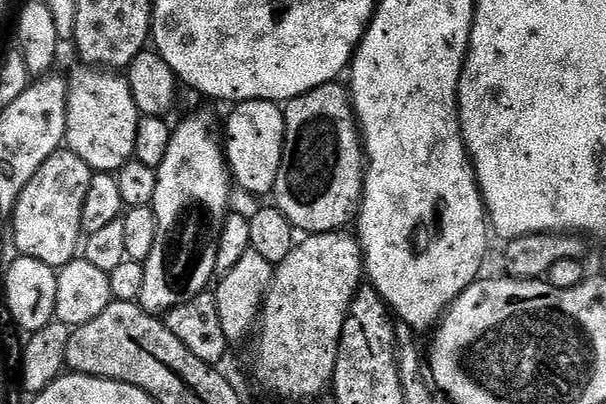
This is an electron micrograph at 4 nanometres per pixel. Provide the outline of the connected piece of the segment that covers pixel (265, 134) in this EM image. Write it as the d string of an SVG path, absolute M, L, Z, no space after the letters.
M249 98L232 106L235 107L227 118L227 139L221 142L230 177L236 187L239 185L251 194L270 195L275 180L272 171L285 154L284 111L276 103L264 102L261 98Z

